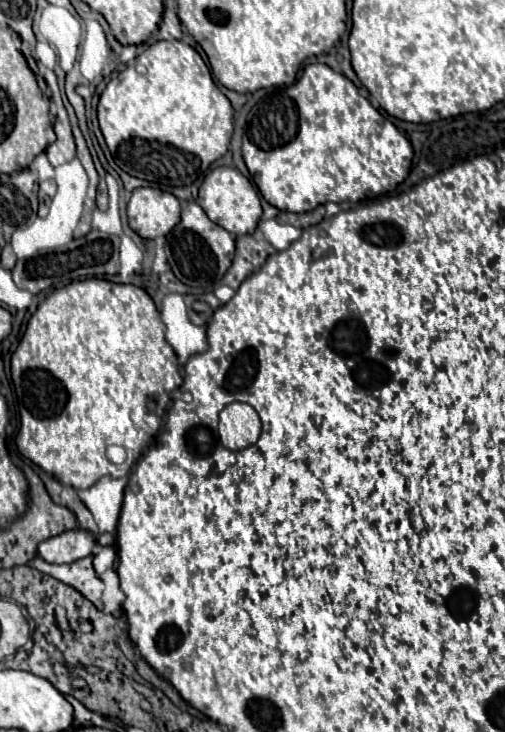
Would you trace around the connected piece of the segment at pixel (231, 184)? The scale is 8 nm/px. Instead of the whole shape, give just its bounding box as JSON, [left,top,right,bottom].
[197,166,261,236]

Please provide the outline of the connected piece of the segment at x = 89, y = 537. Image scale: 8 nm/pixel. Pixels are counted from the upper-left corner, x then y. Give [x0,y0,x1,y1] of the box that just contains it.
[37,528,95,564]

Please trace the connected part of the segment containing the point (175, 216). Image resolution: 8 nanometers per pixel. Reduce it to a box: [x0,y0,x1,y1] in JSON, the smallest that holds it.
[127,188,181,238]

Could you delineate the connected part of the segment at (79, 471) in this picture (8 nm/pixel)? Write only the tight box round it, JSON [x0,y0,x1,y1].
[11,278,181,488]

